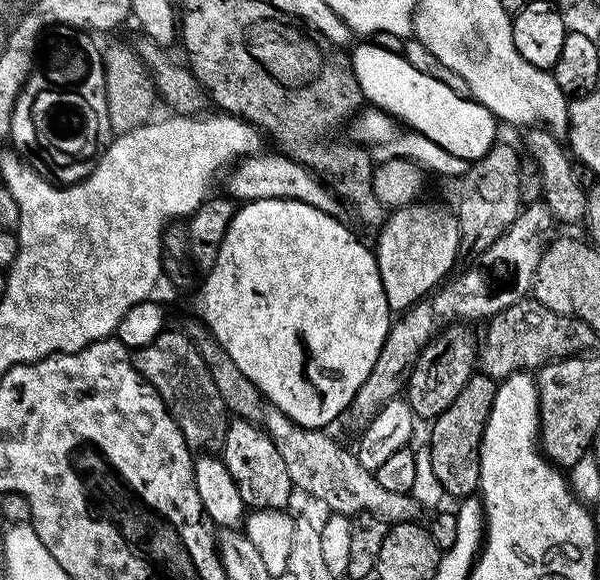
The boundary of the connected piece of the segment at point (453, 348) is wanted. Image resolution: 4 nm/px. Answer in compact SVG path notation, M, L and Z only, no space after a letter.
M452 325L440 331L419 354L405 384L405 398L420 420L434 421L449 405L453 405L457 393L465 389L471 376L477 371L477 335L467 325Z

